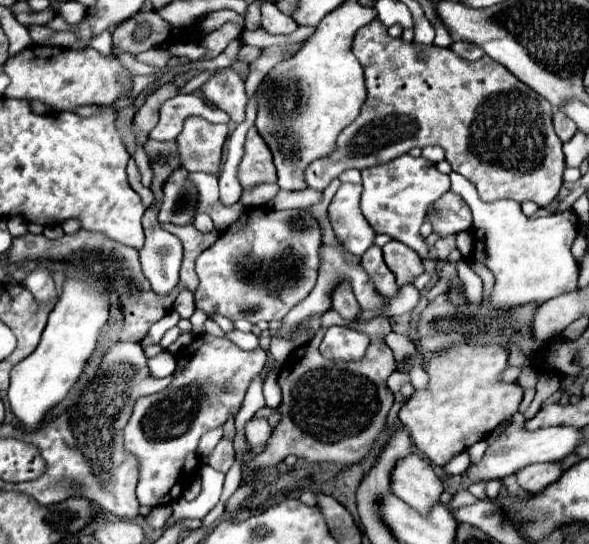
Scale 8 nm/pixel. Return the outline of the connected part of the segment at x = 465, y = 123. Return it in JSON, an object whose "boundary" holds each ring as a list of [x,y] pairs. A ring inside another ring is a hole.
{"boundary":[[[373,19],[355,33],[353,53],[365,73],[367,99],[361,107],[361,115],[339,133],[337,149],[305,169],[305,181],[309,187],[323,191],[347,169],[355,167],[361,171],[409,153],[413,147],[439,145],[445,149],[445,159],[451,163],[453,171],[467,177],[479,189],[483,201],[515,199],[519,203],[533,201],[539,207],[547,207],[555,199],[563,183],[565,161],[561,141],[553,131],[553,107],[539,93],[515,79],[501,63],[487,55],[475,63],[467,63],[451,49],[421,45],[415,41],[407,43],[401,37],[391,37],[379,19]],[[421,51],[429,53],[423,61],[417,57]]]}

